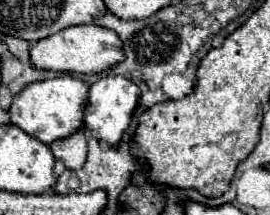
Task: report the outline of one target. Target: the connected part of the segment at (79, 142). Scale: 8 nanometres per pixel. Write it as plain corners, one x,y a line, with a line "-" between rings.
80,127
66,139
54,141
50,145
50,149
52,149
54,157
60,157
68,169
80,169
88,155
88,141
86,141
84,127

